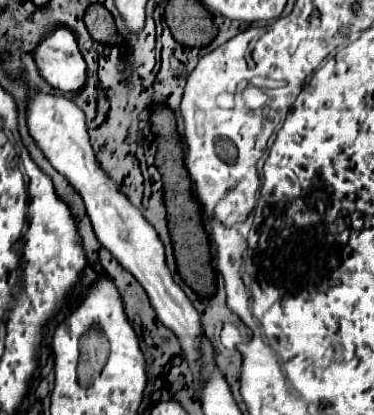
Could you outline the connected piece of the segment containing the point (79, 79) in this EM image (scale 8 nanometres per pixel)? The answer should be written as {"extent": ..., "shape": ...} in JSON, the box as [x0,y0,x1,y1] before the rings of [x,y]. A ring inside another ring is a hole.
{"extent":[34,25,86,91],"shape":[[[56,25],[34,49],[38,73],[60,91],[78,91],[86,81],[86,63],[78,51],[74,33]]]}

